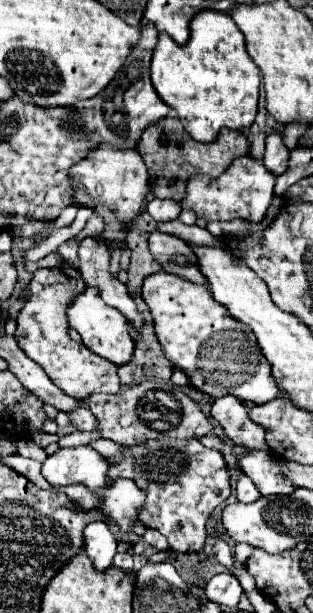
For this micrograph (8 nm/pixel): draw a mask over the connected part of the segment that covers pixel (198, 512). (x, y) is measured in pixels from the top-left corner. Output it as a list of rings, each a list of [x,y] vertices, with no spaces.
[[[147,440],[145,444],[127,446],[123,456],[109,458],[107,480],[115,478],[131,478],[145,492],[145,502],[139,508],[139,520],[147,528],[159,530],[167,540],[171,550],[175,552],[199,552],[201,550],[201,534],[205,536],[205,522],[213,514],[219,504],[225,504],[231,494],[231,480],[225,458],[219,450],[205,448],[197,440]]]

